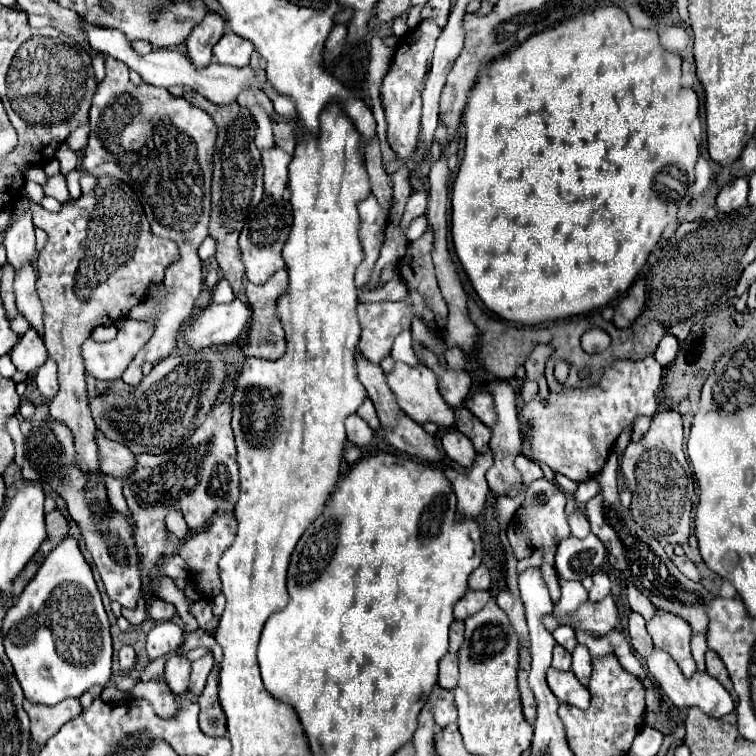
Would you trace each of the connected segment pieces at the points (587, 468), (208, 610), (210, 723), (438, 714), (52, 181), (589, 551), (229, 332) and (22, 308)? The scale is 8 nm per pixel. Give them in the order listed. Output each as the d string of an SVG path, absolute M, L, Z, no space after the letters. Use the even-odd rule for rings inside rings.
M646 355L640 361L614 359L602 369L600 381L592 387L568 387L560 393L550 391L548 399L542 399L540 393L534 395L520 411L520 421L524 425L522 455L546 463L576 483L592 479L598 473L598 457L602 469L622 429L638 415L656 413L656 391L662 383L662 371L654 355Z
M200 600L194 603L190 612L196 618L199 629L205 629L206 625L213 618L212 608L205 600Z
M214 665L214 669L208 675L202 695L198 697L200 729L206 735L214 735L214 737L222 737L228 731L226 715L224 715L224 711L220 707L220 699L218 699L218 671L220 671L220 667Z
M436 685L432 689L428 703L432 703L432 713L434 713L434 719L440 727L456 721L456 705L454 705L454 697L448 689L442 689Z
M61 173L48 177L47 183L44 185L43 190L44 195L50 195L50 197L54 197L54 199L62 201L62 203L70 200L66 179ZM62 189L64 189L64 191L62 191Z
M596 535L584 539L566 537L558 543L556 551L556 571L560 579L582 581L586 575L600 569L606 557L606 547Z
M234 299L226 305L210 303L194 315L184 329L184 339L192 349L204 349L210 345L240 343L248 339L248 331L252 331L252 307L242 299Z
M24 263L16 271L14 279L14 295L16 295L16 305L18 311L24 313L24 317L30 321L30 325L36 331L44 331L42 327L42 303L36 295L36 275L30 263Z

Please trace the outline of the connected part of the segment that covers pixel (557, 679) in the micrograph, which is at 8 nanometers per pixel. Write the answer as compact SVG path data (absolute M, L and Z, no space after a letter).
M554 667L548 669L548 685L552 693L562 703L570 703L580 709L588 709L590 705L590 691L572 675L572 671L556 671Z

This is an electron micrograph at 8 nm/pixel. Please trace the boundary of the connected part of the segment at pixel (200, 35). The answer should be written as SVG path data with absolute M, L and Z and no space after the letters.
M208 13L186 39L188 57L196 67L206 67L212 61L212 47L226 33L226 23L218 13Z

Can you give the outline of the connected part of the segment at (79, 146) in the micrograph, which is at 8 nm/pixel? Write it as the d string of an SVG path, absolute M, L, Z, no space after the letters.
M88 123L80 125L70 137L68 137L68 145L72 151L82 151L86 147L86 141L88 141Z

